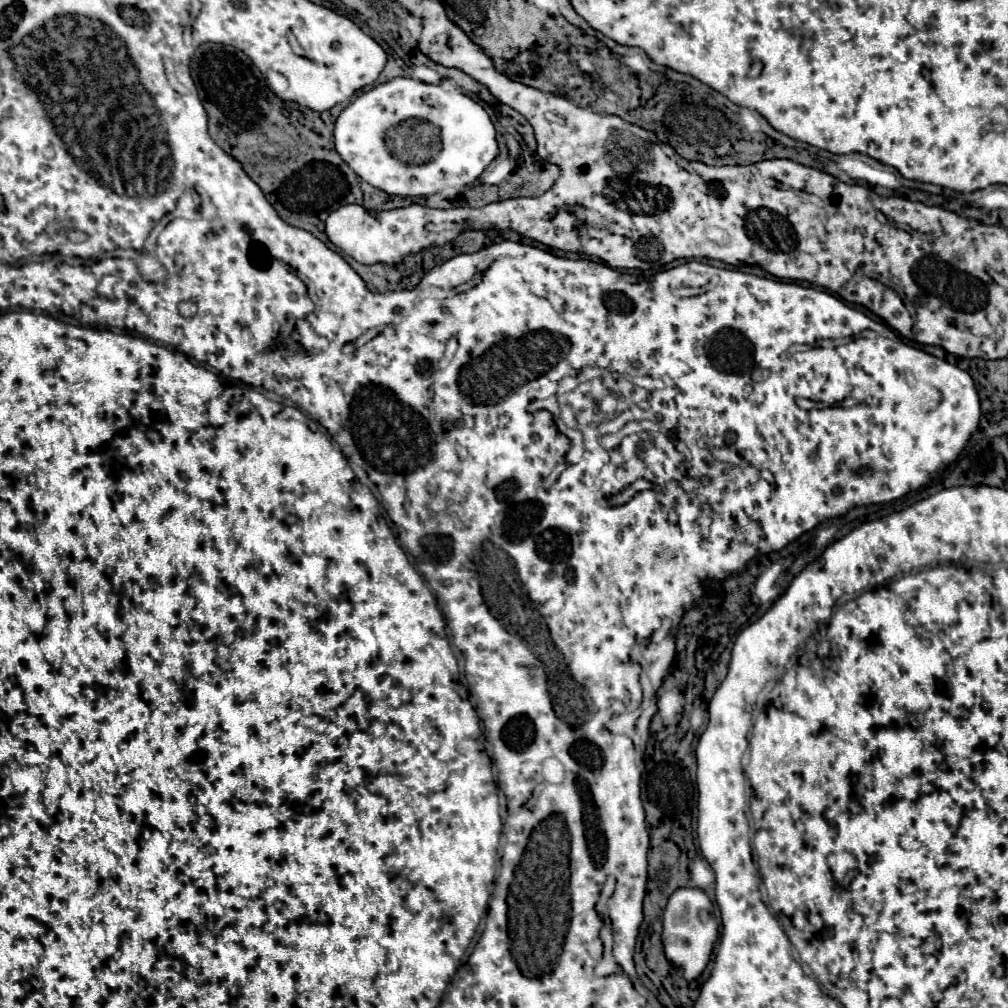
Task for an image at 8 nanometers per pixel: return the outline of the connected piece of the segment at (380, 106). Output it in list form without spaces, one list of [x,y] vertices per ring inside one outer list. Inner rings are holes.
[[[412,78],[388,80],[354,98],[336,120],[334,144],[340,158],[364,182],[398,196],[428,196],[446,186],[472,184],[498,156],[494,124],[478,102],[462,92],[448,92],[442,86]],[[422,116],[428,116],[432,124],[424,122]],[[386,130],[390,134],[390,148],[384,142]],[[398,148],[420,150],[420,164],[404,164],[388,152]]]

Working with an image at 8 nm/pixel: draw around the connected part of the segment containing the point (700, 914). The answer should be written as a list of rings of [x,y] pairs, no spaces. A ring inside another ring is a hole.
[[[678,888],[664,910],[664,932],[662,932],[662,942],[664,942],[664,952],[666,958],[676,968],[680,976],[684,976],[688,982],[696,980],[702,974],[709,963],[714,945],[719,939],[718,921],[712,914],[712,902],[706,896],[704,890],[698,888]],[[676,914],[686,914],[684,920],[678,920]]]

